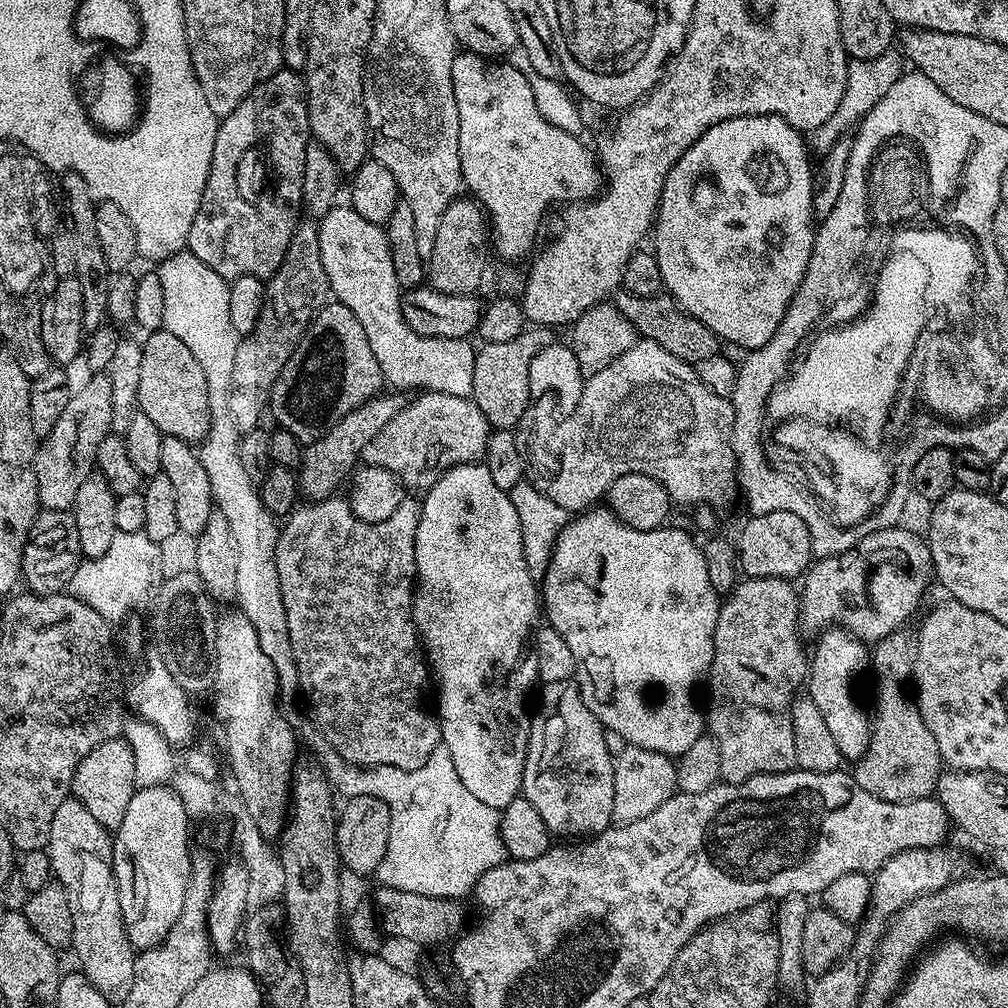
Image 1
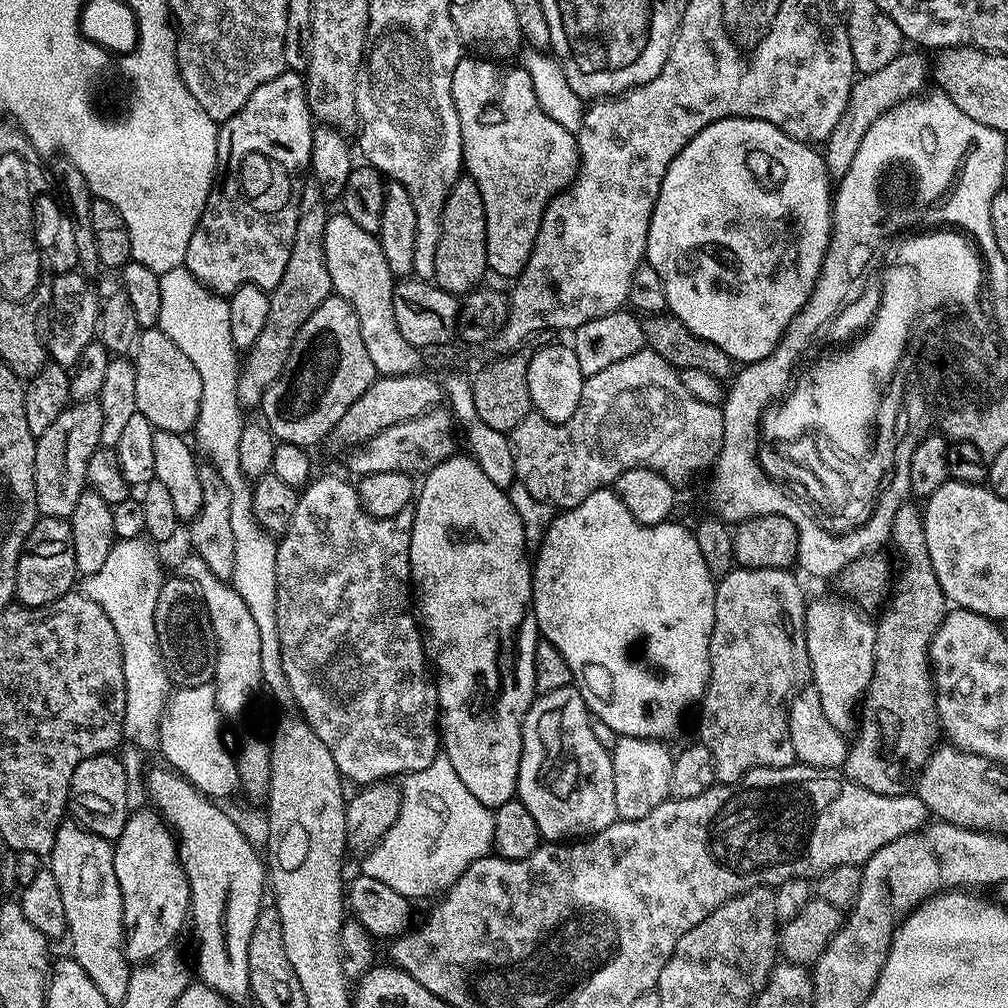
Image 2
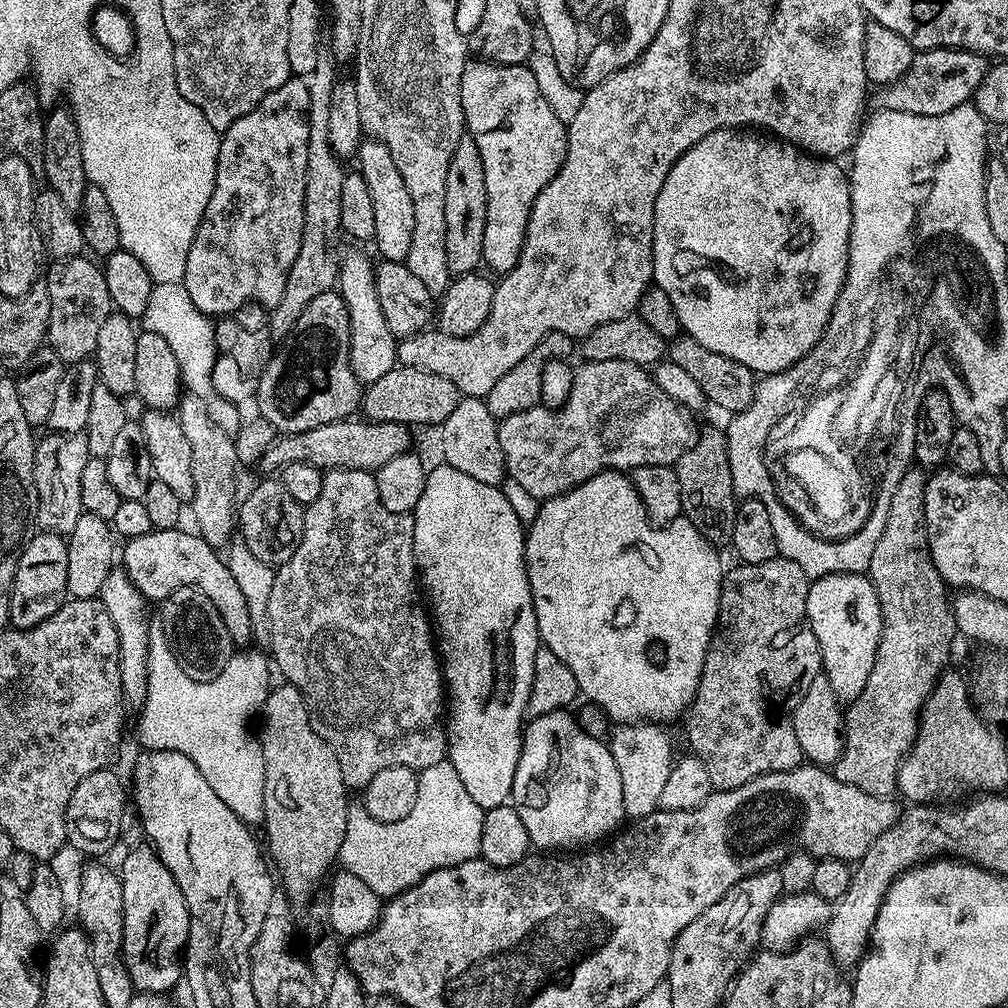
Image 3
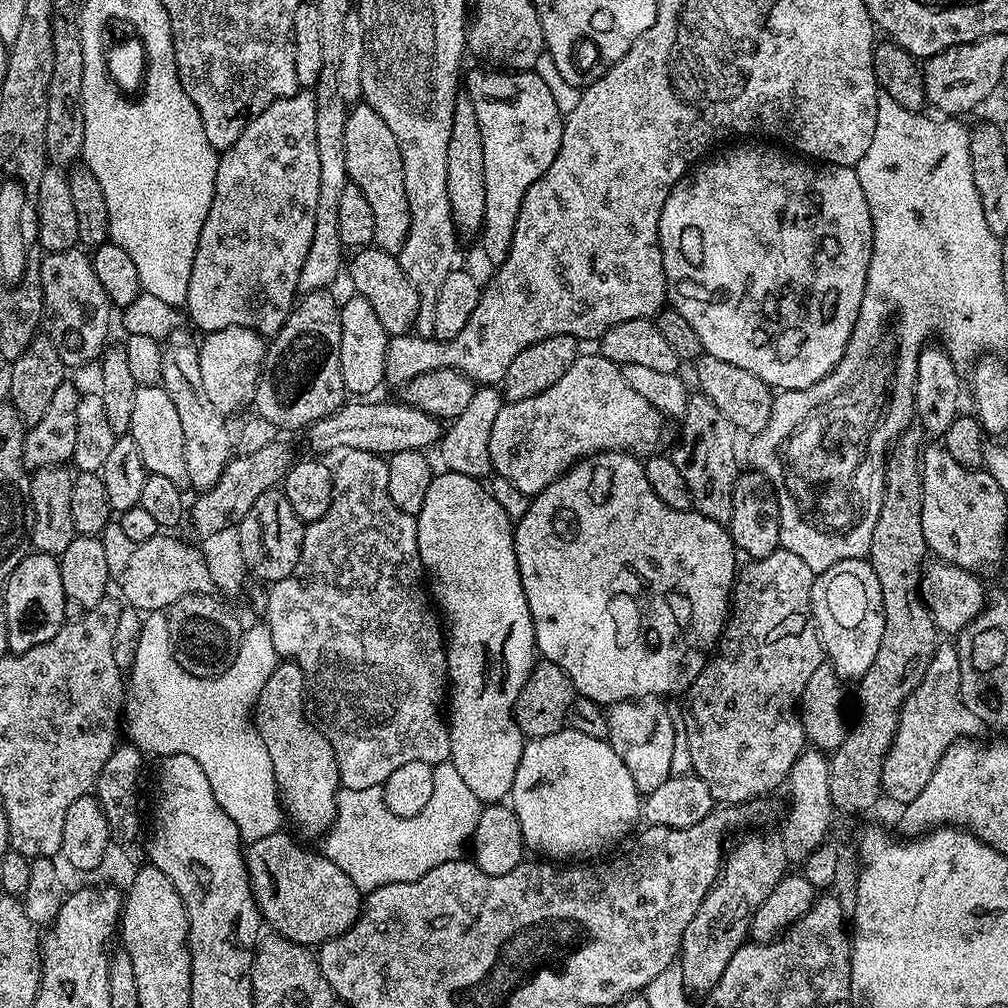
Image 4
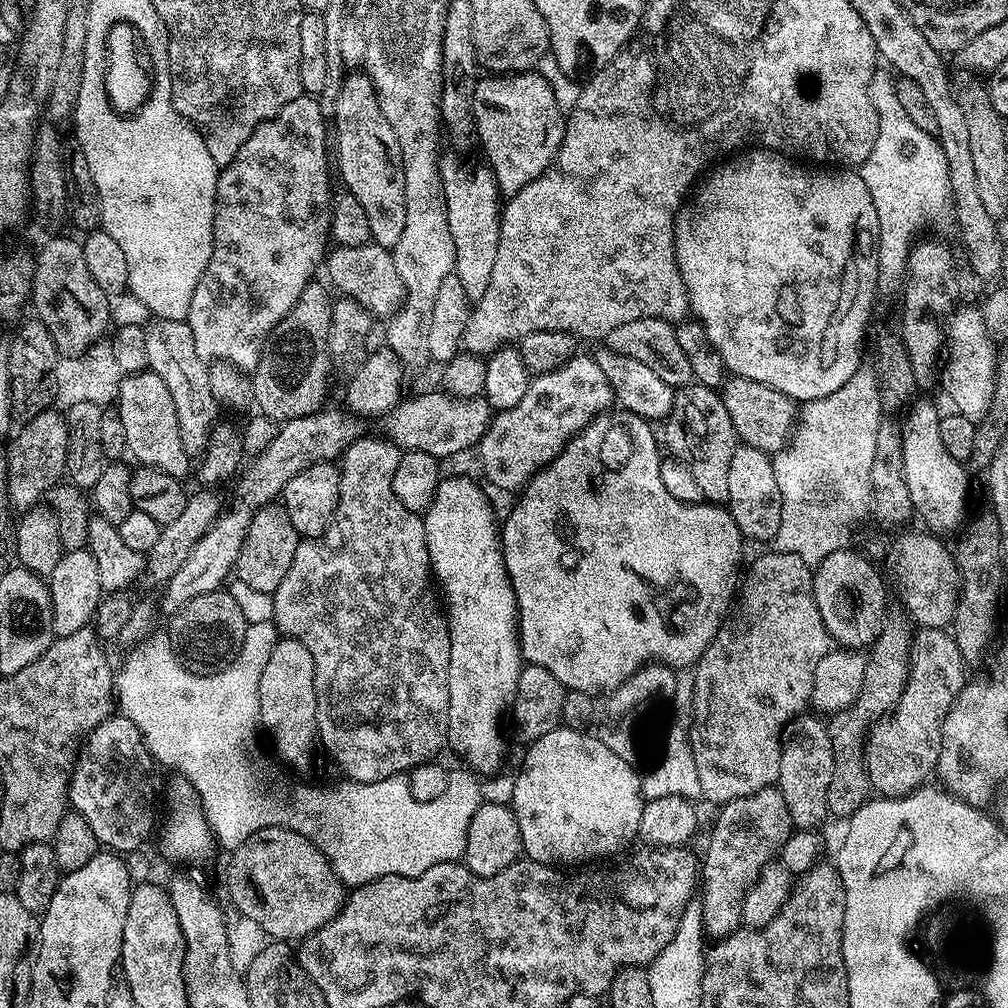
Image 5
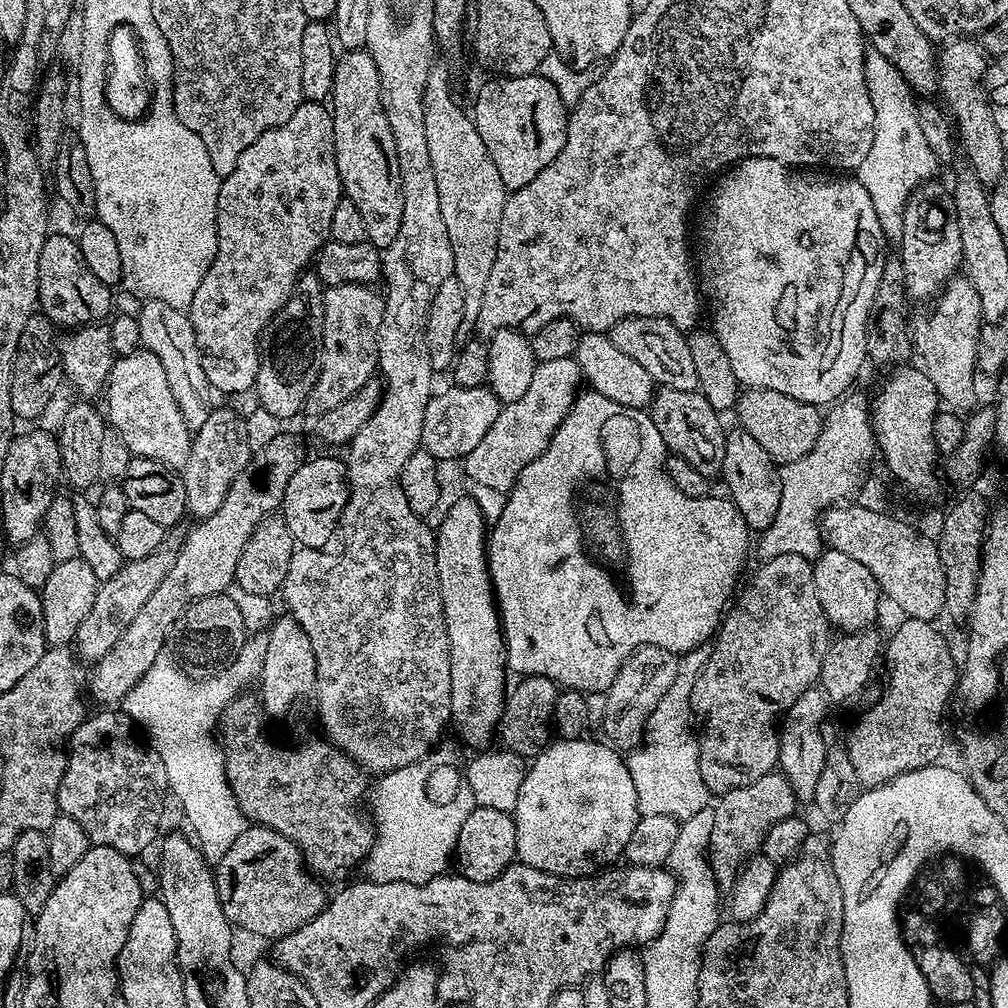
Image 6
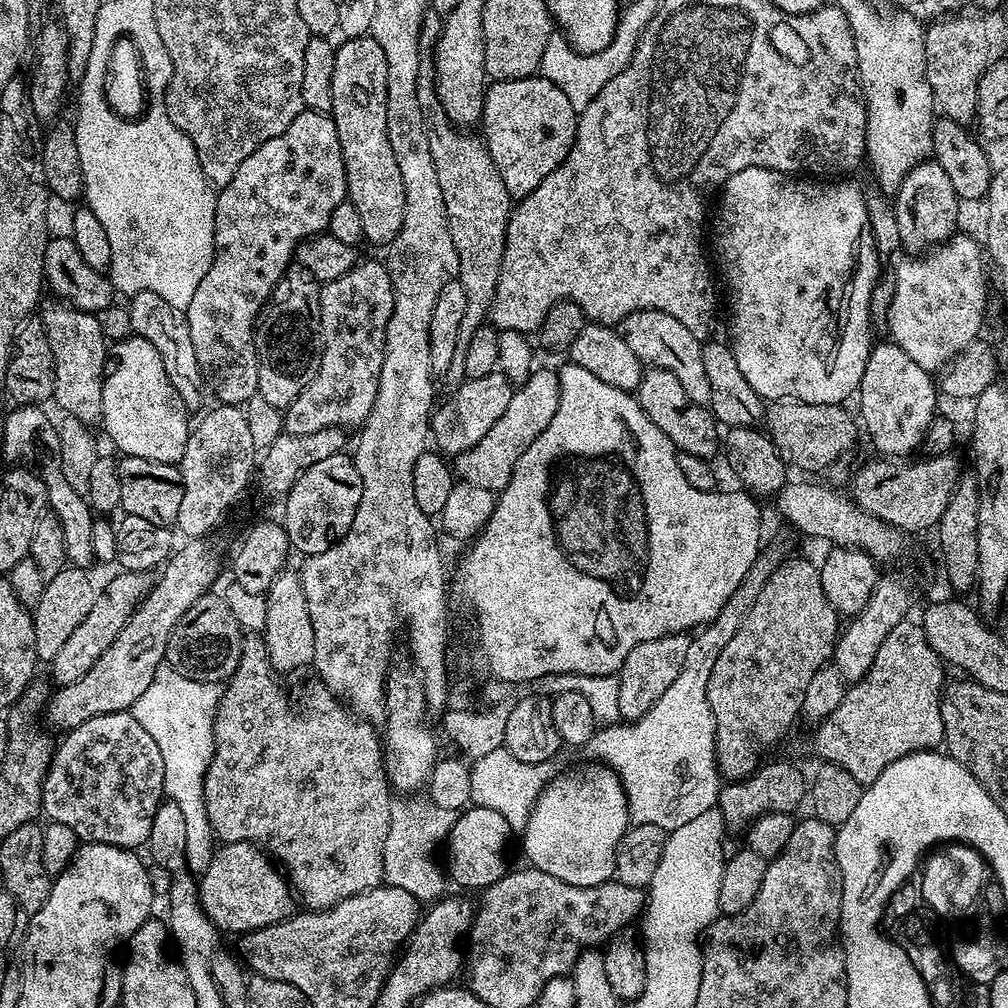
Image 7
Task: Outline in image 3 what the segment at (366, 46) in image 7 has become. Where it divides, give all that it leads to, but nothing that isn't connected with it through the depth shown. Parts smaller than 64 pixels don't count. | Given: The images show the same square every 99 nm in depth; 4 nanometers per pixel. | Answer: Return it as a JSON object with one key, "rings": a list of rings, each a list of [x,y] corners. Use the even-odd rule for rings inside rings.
{"rings":[[[365,138],[354,157],[355,167],[366,178],[370,199],[374,201],[374,247],[380,251],[380,260],[407,261],[410,241],[414,239],[414,201],[406,191],[406,182],[398,174],[398,162],[390,158],[390,150],[375,138]]]}

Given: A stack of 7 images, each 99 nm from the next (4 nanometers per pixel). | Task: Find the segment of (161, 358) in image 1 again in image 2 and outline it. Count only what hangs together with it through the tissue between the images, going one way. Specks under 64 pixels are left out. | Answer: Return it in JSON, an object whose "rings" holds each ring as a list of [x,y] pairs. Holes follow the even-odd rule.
{"rings":[[[159,326],[146,328],[136,337],[134,349],[136,411],[143,414],[158,432],[188,434],[196,427],[202,396],[202,380],[194,362],[174,346]]]}

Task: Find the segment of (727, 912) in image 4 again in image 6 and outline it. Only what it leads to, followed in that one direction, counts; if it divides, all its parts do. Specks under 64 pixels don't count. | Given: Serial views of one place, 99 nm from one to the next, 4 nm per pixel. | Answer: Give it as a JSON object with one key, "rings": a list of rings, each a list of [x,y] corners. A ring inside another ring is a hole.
{"rings":[[[779,770],[762,774],[762,778],[750,782],[750,786],[721,792],[717,800],[720,801],[714,804],[714,830],[710,830],[707,853],[717,885],[728,890],[745,862],[763,849],[764,839],[772,824],[787,816],[797,815],[798,801],[790,782]]]}

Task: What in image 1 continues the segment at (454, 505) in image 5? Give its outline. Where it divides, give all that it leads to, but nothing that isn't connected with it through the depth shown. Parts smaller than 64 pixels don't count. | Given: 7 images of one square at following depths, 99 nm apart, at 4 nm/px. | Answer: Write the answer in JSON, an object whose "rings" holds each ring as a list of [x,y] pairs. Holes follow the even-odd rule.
{"rings":[[[484,462],[475,464],[459,464],[446,472],[440,473],[438,482],[427,489],[420,505],[420,521],[418,534],[414,538],[414,558],[416,559],[416,579],[412,593],[412,620],[416,624],[416,634],[422,638],[422,648],[430,665],[431,675],[436,680],[436,688],[440,691],[440,739],[442,747],[450,750],[450,758],[454,758],[454,770],[458,770],[458,778],[462,778],[462,786],[478,798],[478,802],[486,802],[486,806],[503,810],[514,798],[521,795],[524,787],[524,763],[528,753],[528,726],[530,723],[530,707],[528,708],[528,691],[532,683],[537,683],[536,654],[534,651],[534,629],[537,627],[536,615],[542,612],[542,600],[538,595],[538,582],[530,574],[526,566],[526,554],[522,554],[522,530],[518,526],[518,514],[514,510],[514,502],[507,491],[498,488],[490,470]]]}

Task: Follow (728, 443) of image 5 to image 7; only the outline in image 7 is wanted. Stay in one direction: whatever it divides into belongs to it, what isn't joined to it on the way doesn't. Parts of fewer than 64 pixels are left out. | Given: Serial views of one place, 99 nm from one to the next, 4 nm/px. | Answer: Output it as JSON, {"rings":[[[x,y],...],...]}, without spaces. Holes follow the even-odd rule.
{"rings":[[[648,368],[634,395],[646,418],[654,421],[662,430],[662,434],[666,434],[666,438],[670,438],[670,442],[681,453],[711,461],[712,455],[721,451],[722,432],[719,432],[721,429],[716,417],[705,405],[696,404],[690,399],[686,390],[678,386],[678,378],[674,378],[674,374],[670,374],[668,370]]]}

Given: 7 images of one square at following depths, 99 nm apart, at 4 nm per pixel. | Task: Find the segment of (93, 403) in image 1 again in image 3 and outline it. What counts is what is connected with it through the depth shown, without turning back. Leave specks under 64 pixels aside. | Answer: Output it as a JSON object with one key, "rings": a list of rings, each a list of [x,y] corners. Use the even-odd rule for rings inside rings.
{"rings":[[[47,434],[40,436],[36,446],[34,482],[38,490],[37,525],[45,532],[69,537],[78,526],[78,518],[85,512],[82,506],[82,470],[89,460],[83,434]]]}

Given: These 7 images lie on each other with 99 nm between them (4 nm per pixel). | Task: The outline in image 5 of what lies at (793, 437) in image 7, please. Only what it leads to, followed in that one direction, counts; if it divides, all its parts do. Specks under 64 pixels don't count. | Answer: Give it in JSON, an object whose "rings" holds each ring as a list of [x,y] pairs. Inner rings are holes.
{"rings":[[[733,375],[725,379],[722,395],[726,414],[730,414],[730,422],[734,426],[740,444],[749,444],[751,448],[769,454],[784,450],[798,418],[797,405],[790,397],[762,382]]]}

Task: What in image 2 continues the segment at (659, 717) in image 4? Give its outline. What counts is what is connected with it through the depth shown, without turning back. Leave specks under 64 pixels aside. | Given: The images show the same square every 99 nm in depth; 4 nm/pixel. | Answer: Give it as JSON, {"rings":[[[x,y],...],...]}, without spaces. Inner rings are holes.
{"rings":[[[621,736],[610,749],[612,753],[612,765],[614,766],[614,806],[616,815],[621,820],[637,820],[646,818],[650,810],[662,806],[664,800],[670,796],[670,770],[672,769],[673,753],[668,752],[667,743],[664,740],[647,740],[637,736]]]}

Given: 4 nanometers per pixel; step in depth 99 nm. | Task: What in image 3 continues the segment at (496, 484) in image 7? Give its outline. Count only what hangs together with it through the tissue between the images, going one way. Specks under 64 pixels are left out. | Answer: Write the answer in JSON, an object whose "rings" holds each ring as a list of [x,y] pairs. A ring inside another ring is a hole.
{"rings":[[[590,360],[581,363],[581,365],[580,369],[578,367],[575,369],[568,400],[565,401],[563,407],[559,410],[545,406],[537,406],[530,410],[522,410],[518,414],[510,414],[504,420],[499,421],[498,424],[498,438],[502,446],[504,467],[507,475],[514,482],[519,482],[526,491],[530,494],[534,494],[534,498],[541,502],[550,499],[551,496],[560,496],[562,493],[570,491],[571,488],[577,488],[579,484],[586,482],[591,476],[599,472],[607,472],[609,470],[631,470],[638,466],[646,466],[647,464],[675,465],[676,461],[682,458],[685,447],[693,443],[694,437],[698,432],[698,424],[692,421],[693,413],[678,402],[674,402],[674,398],[667,396],[641,365],[622,362],[621,360],[611,360],[610,362],[594,362]]]}

